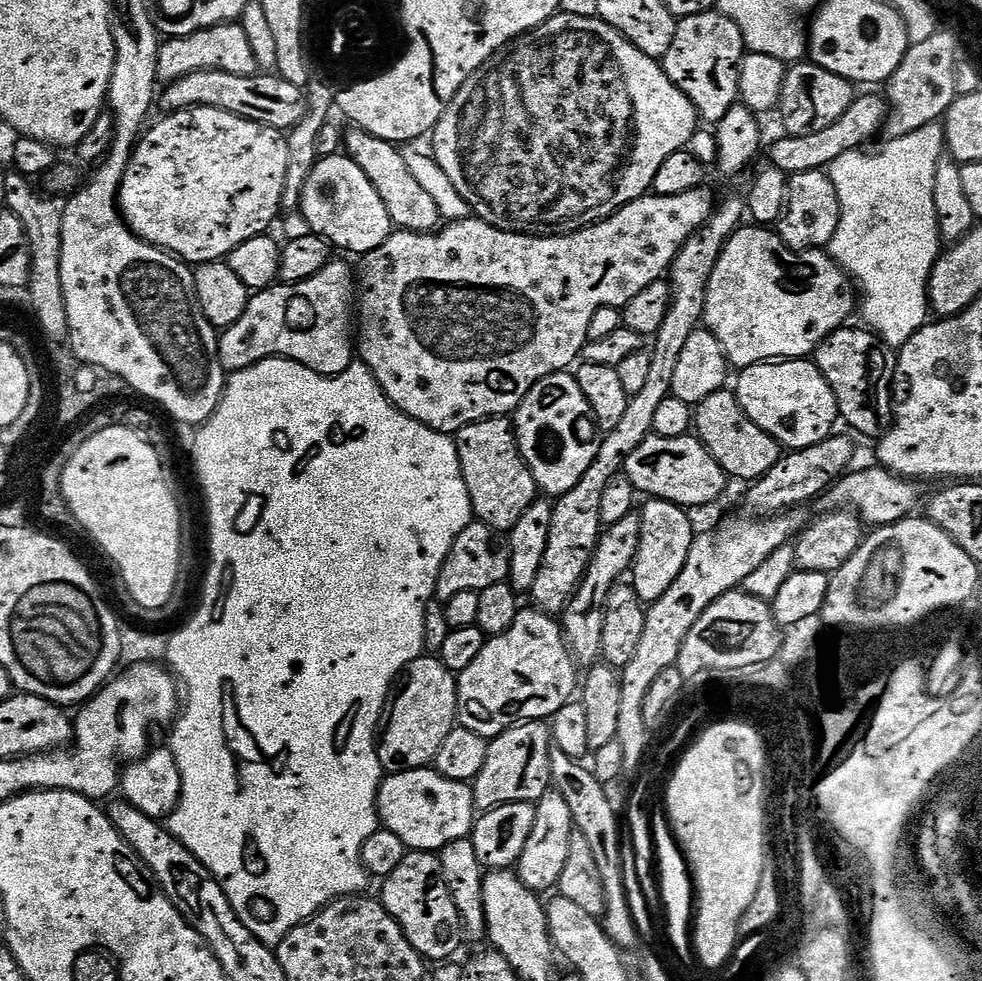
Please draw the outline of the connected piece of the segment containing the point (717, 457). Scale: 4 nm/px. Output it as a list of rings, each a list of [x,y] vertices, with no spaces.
[[[721,390],[710,394],[701,404],[694,408],[694,435],[710,450],[714,462],[722,466],[722,470],[733,481],[760,480],[782,459],[782,446],[762,426],[758,426],[742,410],[735,391]]]

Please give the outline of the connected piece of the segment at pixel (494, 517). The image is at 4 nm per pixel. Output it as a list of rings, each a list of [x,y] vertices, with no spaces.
[[[492,416],[466,426],[455,433],[454,439],[473,517],[501,534],[511,532],[518,518],[522,518],[538,498],[536,483],[516,441],[513,421],[508,416]]]

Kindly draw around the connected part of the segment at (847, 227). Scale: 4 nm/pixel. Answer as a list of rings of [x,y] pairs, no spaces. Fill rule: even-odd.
[[[939,123],[927,124],[922,126],[922,130],[914,130],[914,134],[906,134],[897,140],[888,140],[885,148],[880,148],[877,152],[868,152],[869,150],[857,150],[842,154],[827,169],[828,177],[834,182],[834,190],[838,190],[838,202],[840,203],[840,221],[838,230],[834,238],[828,243],[827,253],[836,261],[838,267],[847,272],[854,281],[858,289],[859,315],[864,315],[863,323],[870,326],[871,331],[875,332],[889,348],[899,350],[908,339],[915,334],[918,329],[923,328],[930,320],[930,305],[928,302],[928,279],[932,276],[932,267],[942,255],[942,241],[940,238],[940,227],[938,218],[934,214],[934,170],[938,166],[938,158],[946,150],[944,143],[944,129]]]

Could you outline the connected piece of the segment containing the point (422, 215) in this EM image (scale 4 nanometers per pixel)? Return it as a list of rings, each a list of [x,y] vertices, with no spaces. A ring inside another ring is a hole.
[[[352,130],[346,136],[346,154],[358,162],[358,166],[362,166],[362,174],[374,182],[374,190],[378,190],[378,198],[386,202],[386,214],[390,214],[397,229],[405,232],[434,232],[441,227],[438,202],[434,202],[429,192],[414,179],[414,174],[410,174],[404,161],[404,152],[397,145],[382,138],[374,138],[369,132]]]

